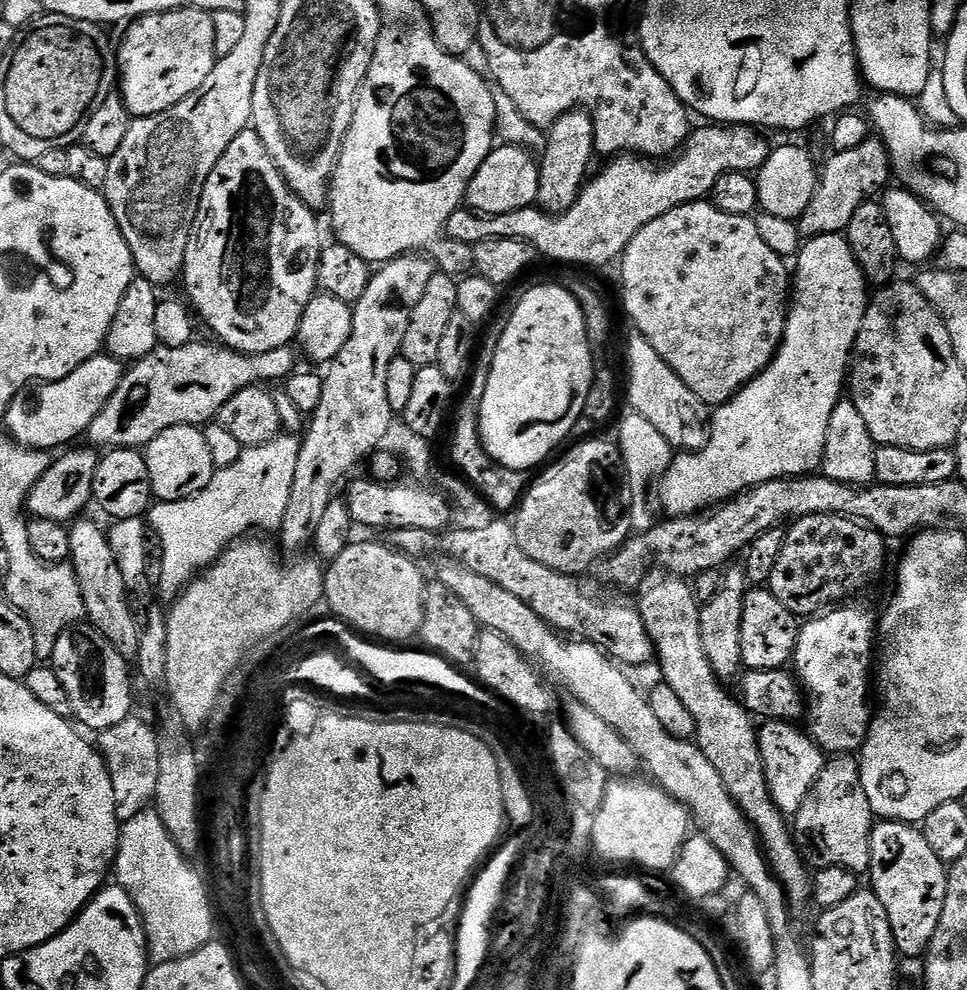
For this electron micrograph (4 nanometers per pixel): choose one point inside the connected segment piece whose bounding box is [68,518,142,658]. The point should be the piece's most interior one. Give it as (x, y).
(105, 593)

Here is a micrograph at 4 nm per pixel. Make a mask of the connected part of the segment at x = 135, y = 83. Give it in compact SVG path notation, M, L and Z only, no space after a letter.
M180 8L176 12L159 12L157 16L142 16L127 25L128 33L120 44L120 88L119 95L124 97L124 105L133 117L153 116L162 110L170 110L182 98L186 98L202 82L206 82L210 70L214 70L217 54L214 50L214 22L207 12L196 8Z

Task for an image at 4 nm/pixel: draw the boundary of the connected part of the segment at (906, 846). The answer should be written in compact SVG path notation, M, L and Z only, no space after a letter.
M881 819L873 827L870 837L870 866L867 875L872 876L870 891L886 909L886 918L890 922L897 953L901 957L923 957L932 945L932 939L938 930L938 922L942 922L942 906L946 906L948 885L948 868L938 858L938 854L930 850L930 842L926 842L923 831L919 827L903 824L900 820Z

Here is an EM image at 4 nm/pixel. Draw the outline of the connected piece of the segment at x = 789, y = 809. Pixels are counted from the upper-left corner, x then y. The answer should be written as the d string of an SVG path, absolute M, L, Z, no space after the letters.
M770 720L761 723L758 728L762 766L770 790L770 798L783 812L785 817L795 817L796 812L806 802L806 794L814 786L818 774L822 774L826 763L826 753L807 731L804 732L792 722Z

